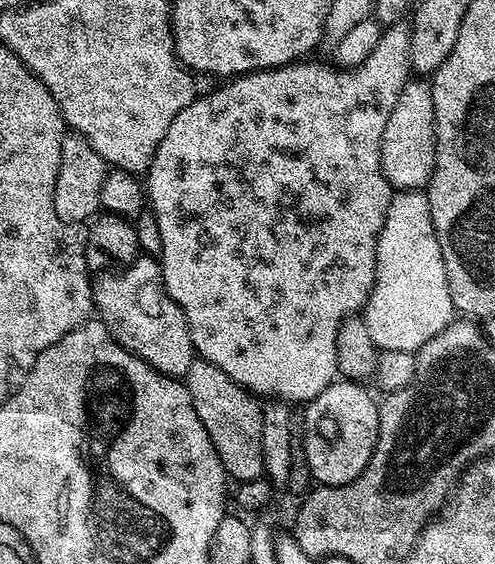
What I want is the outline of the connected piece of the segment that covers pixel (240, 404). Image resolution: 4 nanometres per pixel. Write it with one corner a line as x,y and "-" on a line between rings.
194,360
183,381
191,396
195,416
199,416
226,475
230,479
237,478
238,483
253,482
262,477
265,469
262,403
248,390
235,384
235,380
231,380
223,368
215,368
215,364
210,362

